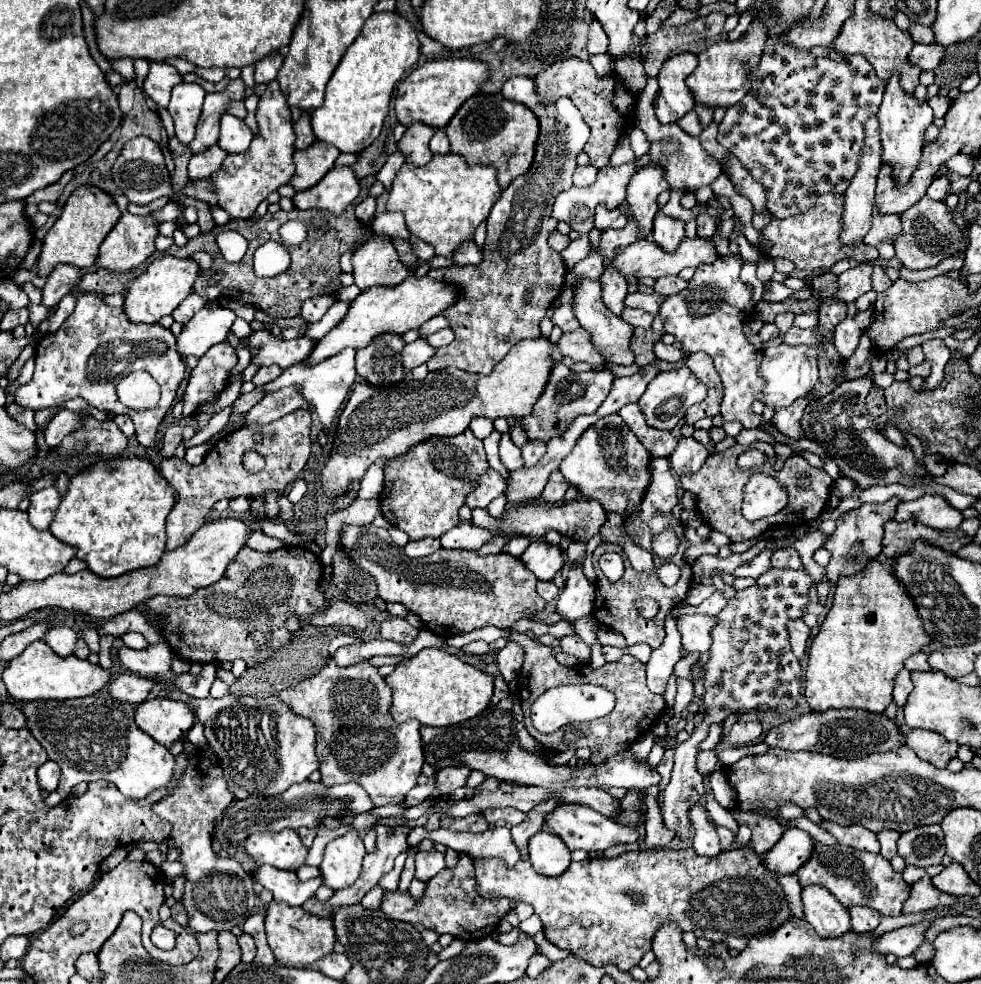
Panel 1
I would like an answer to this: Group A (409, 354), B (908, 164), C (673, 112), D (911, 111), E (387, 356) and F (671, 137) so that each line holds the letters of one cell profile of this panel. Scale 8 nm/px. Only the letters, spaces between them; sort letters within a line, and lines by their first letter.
A
B D
C
E
F

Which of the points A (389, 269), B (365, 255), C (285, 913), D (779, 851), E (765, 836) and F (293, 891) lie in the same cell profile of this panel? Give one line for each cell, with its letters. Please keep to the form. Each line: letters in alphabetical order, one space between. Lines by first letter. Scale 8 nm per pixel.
A B
C
D
E
F

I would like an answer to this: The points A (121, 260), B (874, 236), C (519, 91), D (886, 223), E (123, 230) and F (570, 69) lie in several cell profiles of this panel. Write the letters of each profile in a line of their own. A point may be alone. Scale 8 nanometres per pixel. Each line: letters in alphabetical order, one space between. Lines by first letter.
A E
B D
C
F

